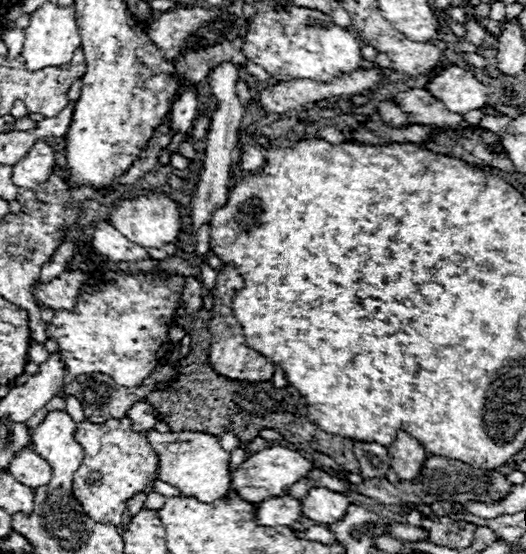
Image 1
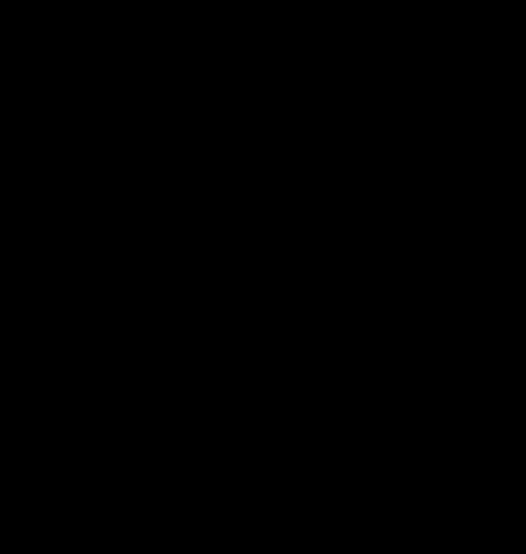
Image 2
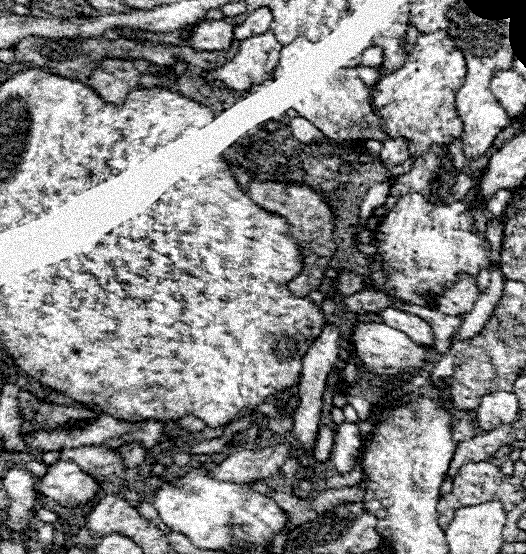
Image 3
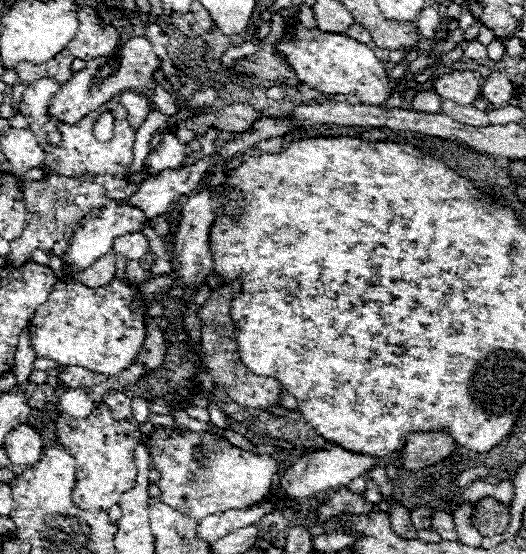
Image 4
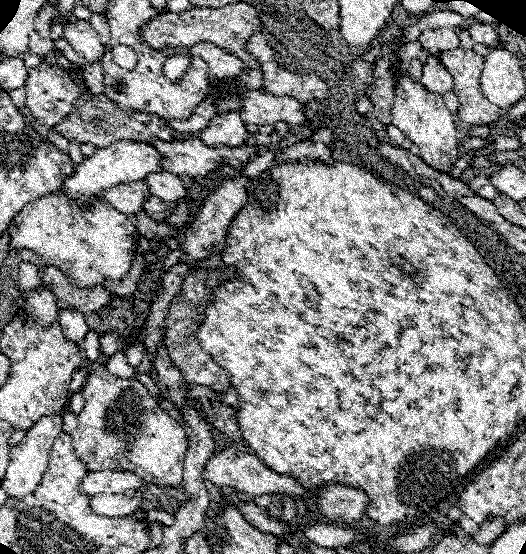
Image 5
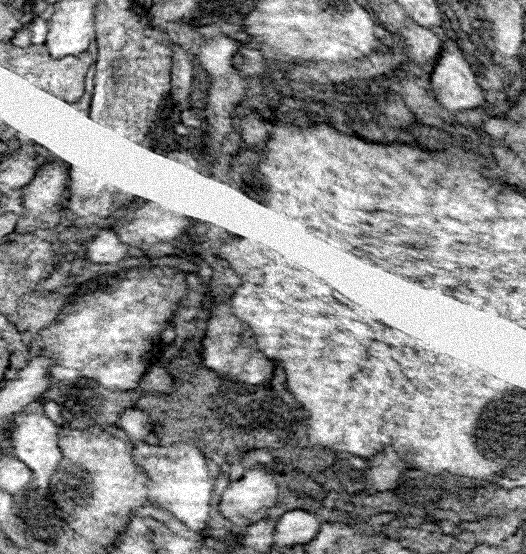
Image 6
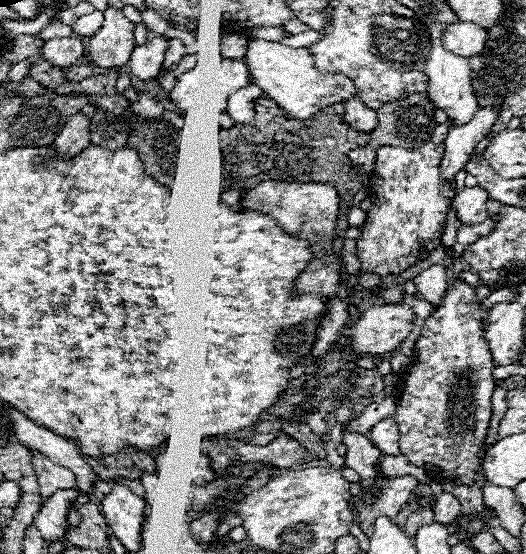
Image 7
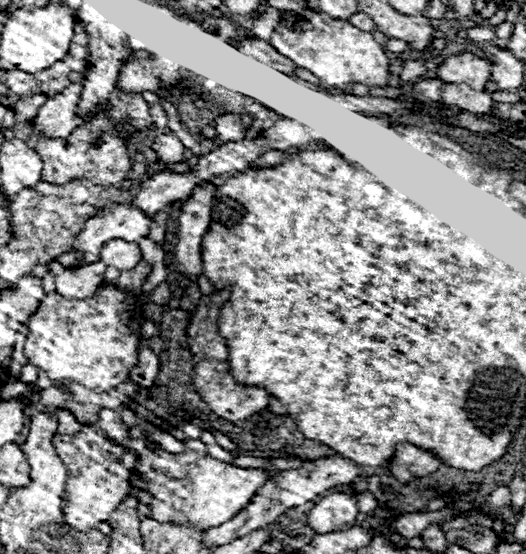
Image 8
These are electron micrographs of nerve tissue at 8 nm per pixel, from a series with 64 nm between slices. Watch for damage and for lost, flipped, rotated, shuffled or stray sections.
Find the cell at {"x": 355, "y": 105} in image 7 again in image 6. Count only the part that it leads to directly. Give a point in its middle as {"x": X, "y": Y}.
{"x": 132, "y": 422}

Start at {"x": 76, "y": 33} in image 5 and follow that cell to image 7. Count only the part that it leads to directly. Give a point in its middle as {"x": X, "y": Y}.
{"x": 504, "y": 334}

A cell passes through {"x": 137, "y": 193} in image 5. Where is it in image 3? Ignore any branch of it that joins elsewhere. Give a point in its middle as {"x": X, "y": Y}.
{"x": 460, "y": 298}

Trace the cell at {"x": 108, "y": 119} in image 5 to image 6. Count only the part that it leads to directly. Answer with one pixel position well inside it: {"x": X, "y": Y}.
{"x": 18, "y": 264}

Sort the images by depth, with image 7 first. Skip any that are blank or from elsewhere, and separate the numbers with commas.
7, 6, 1, 3, 8, 4, 5

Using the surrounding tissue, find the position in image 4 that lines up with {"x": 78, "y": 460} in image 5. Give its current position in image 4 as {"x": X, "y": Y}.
{"x": 176, "y": 519}

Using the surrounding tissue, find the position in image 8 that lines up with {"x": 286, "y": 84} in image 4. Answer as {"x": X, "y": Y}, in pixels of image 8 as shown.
{"x": 294, "y": 72}

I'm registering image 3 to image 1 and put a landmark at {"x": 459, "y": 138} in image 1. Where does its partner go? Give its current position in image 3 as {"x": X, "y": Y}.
{"x": 73, "y": 429}

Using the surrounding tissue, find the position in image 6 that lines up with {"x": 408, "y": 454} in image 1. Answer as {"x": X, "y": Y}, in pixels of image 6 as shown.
{"x": 392, "y": 466}

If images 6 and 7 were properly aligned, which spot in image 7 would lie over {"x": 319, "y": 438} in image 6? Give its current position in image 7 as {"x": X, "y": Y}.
{"x": 132, "y": 153}

